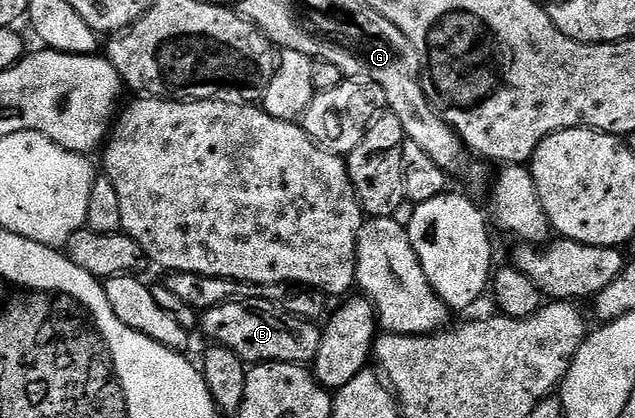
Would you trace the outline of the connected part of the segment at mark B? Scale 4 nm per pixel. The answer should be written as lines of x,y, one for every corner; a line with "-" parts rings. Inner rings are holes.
236,298
233,302
224,302
204,311
199,318
199,330
210,338
210,343
225,346
246,364
312,364
317,361
322,327
316,321
301,318
276,302
262,298

